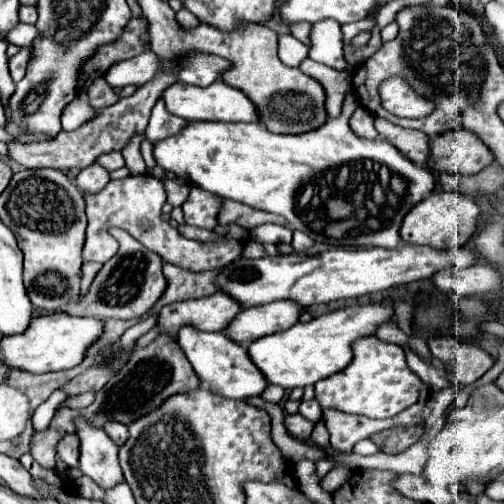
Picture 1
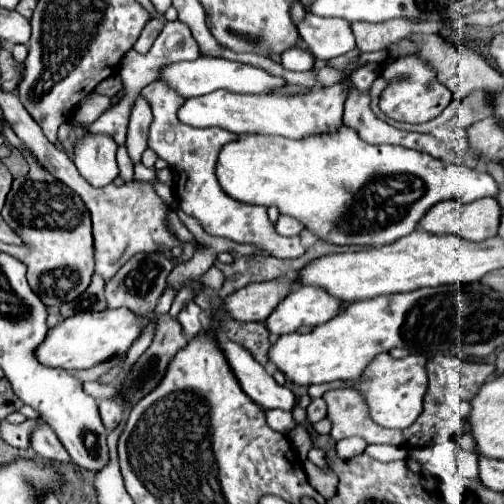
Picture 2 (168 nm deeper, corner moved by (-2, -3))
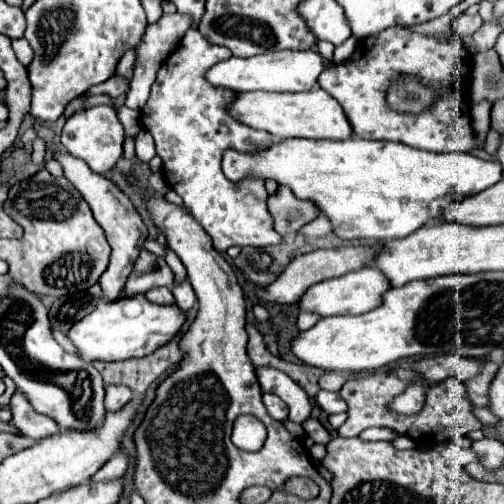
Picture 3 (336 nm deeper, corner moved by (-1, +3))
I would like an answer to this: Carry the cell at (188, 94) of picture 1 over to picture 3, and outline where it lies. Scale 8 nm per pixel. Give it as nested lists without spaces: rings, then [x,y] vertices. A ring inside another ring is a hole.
[[[321,87],[305,93],[237,93],[237,97],[229,103],[229,115],[241,121],[243,125],[271,133],[275,139],[349,139],[353,133],[341,105],[333,97],[329,97],[329,93]]]

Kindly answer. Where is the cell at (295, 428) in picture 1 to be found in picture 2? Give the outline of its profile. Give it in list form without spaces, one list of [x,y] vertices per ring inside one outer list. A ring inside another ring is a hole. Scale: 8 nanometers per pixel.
[[[270,409],[270,411],[266,411],[266,421],[268,421],[268,425],[270,425],[274,431],[280,431],[280,433],[284,433],[284,435],[288,435],[288,433],[296,427],[296,423],[294,423],[294,419],[292,419],[292,413],[280,411],[280,409]]]

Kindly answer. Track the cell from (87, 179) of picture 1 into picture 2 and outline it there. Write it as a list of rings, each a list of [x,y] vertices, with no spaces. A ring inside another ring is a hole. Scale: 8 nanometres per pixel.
[[[84,133],[74,143],[74,163],[80,175],[94,187],[112,183],[118,177],[116,141],[110,135]]]

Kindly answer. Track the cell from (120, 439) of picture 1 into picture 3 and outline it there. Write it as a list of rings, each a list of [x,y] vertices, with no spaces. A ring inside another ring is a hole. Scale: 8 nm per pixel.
[[[107,385],[105,387],[105,409],[121,409],[133,399],[133,391],[125,385]]]

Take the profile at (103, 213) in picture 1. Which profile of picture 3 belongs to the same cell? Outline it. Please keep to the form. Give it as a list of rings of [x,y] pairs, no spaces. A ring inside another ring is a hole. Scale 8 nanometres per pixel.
[[[57,151],[53,155],[53,159],[61,163],[67,181],[71,181],[75,185],[75,189],[79,189],[83,199],[91,205],[95,221],[105,231],[105,237],[111,245],[111,257],[109,257],[109,267],[105,269],[105,273],[99,279],[99,285],[103,289],[105,301],[115,301],[121,297],[121,289],[123,289],[129,273],[133,271],[133,263],[137,259],[137,253],[143,249],[143,241],[147,239],[147,227],[145,227],[141,215],[137,213],[137,209],[133,207],[131,199],[113,181],[109,181],[103,175],[93,173],[83,159],[73,157],[71,153],[61,153],[61,151]]]

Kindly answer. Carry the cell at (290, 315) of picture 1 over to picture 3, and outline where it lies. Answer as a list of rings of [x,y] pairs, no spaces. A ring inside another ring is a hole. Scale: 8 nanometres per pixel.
[[[361,269],[353,273],[345,273],[343,277],[335,277],[329,281],[321,281],[313,285],[313,289],[305,291],[305,297],[299,301],[299,311],[309,311],[319,317],[329,315],[361,315],[365,311],[375,309],[381,303],[381,295],[389,289],[389,283],[377,269]]]

